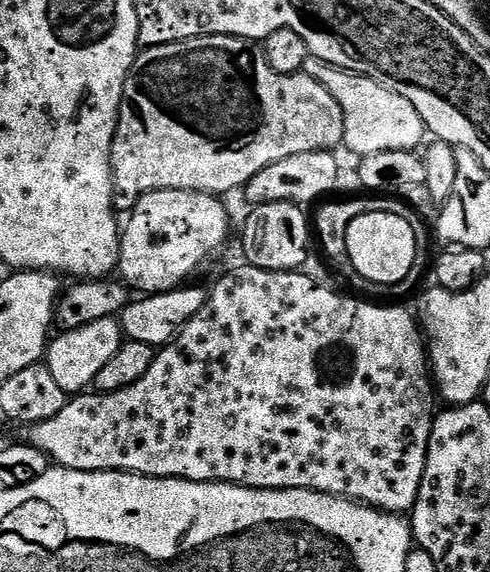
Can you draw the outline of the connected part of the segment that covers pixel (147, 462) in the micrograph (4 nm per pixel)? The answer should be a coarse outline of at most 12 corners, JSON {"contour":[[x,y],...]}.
{"contour":[[241,265],[56,466],[412,512],[418,320]]}

